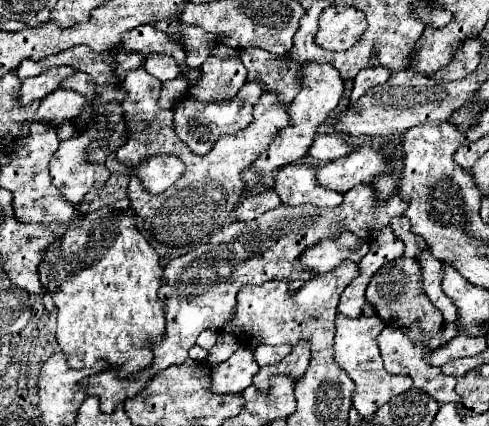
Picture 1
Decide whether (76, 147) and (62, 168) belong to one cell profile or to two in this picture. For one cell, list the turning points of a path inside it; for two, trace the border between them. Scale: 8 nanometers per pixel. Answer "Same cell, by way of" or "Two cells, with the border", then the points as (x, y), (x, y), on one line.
Same cell, by way of (67, 158)

